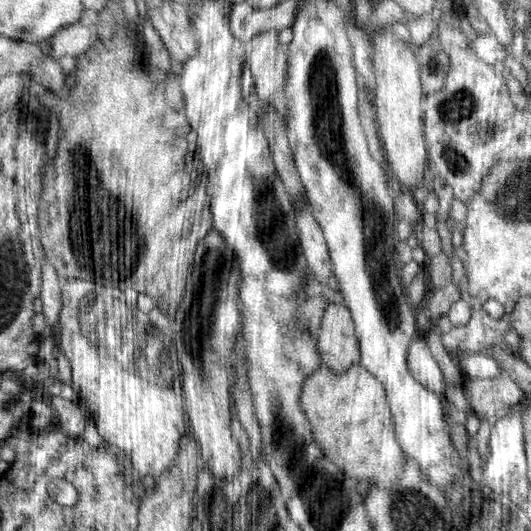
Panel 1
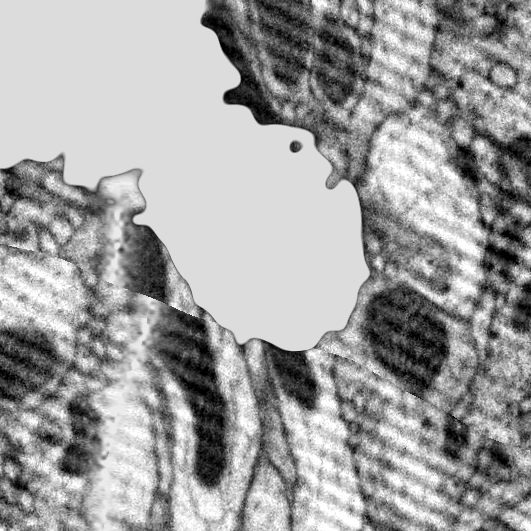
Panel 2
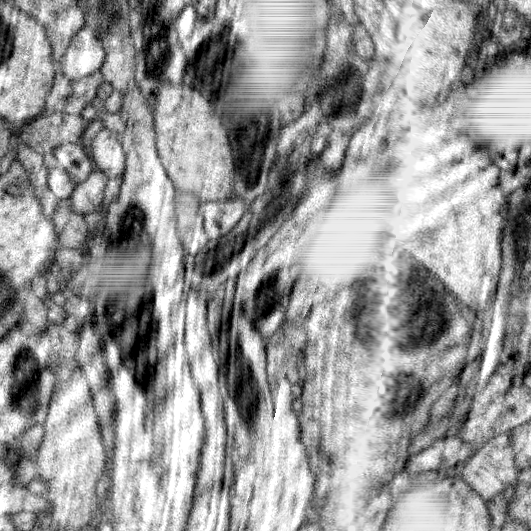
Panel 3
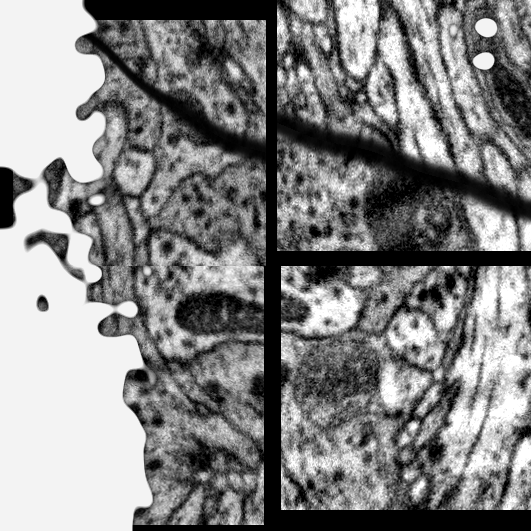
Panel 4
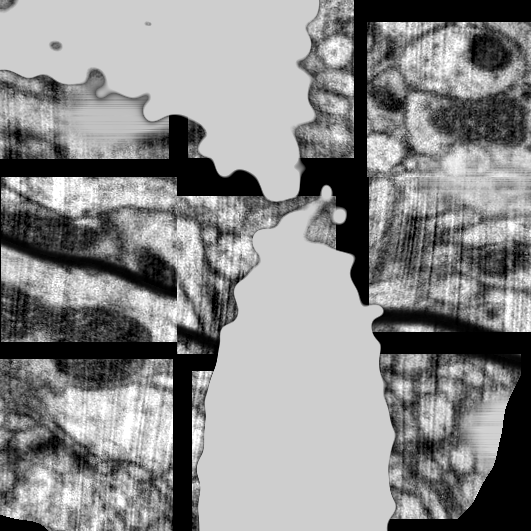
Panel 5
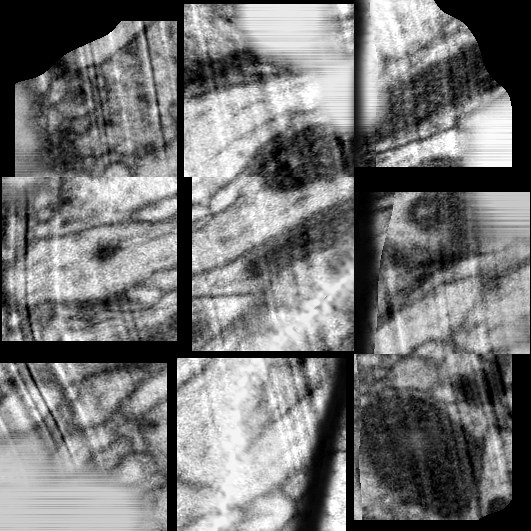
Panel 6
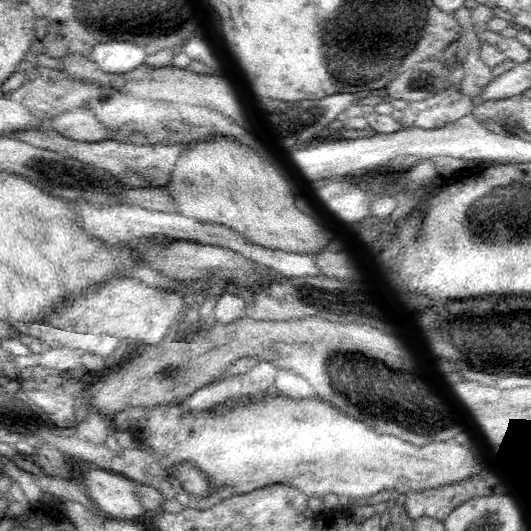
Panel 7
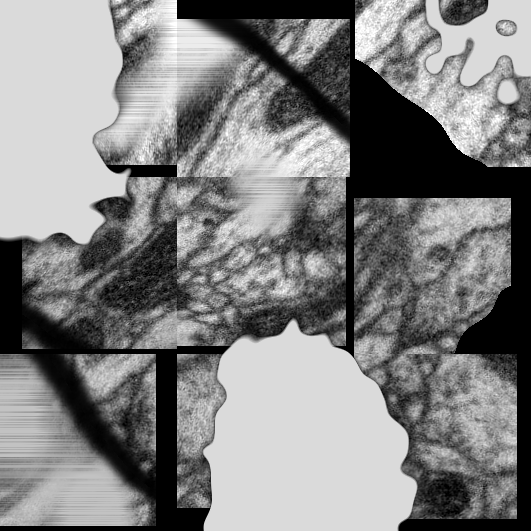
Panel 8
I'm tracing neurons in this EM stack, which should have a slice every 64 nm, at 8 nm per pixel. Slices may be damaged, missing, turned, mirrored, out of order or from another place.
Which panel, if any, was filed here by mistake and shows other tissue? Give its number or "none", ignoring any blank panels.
4

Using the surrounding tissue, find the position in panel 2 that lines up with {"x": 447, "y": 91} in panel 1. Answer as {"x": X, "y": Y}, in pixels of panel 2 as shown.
{"x": 82, "y": 481}

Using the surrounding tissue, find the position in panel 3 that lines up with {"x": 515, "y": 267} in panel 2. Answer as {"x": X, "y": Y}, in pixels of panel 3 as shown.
{"x": 528, "y": 245}

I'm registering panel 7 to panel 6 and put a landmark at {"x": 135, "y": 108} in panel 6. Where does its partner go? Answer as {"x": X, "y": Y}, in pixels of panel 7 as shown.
{"x": 260, "y": 530}

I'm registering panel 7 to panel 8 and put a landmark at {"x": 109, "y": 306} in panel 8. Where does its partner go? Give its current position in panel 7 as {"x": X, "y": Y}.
{"x": 464, "y": 344}

